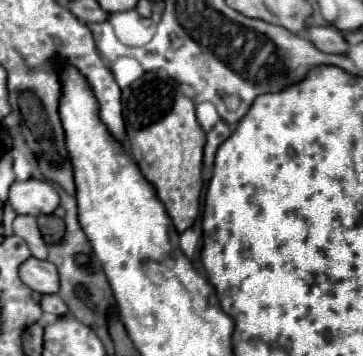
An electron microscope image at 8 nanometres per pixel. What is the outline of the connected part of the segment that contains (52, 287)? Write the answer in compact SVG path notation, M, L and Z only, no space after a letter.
M30 257L20 267L20 279L40 295L54 295L60 291L58 271L50 261Z

